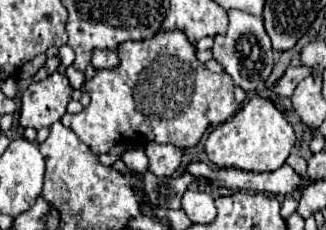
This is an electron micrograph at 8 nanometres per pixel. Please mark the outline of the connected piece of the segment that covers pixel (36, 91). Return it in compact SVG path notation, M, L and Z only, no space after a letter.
M58 71L44 81L32 83L22 95L20 125L34 129L50 127L66 113L70 97L72 97L72 87L66 75Z

